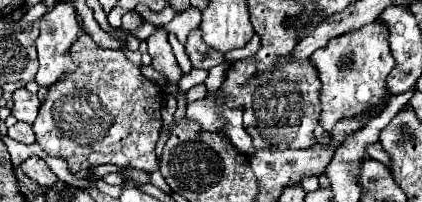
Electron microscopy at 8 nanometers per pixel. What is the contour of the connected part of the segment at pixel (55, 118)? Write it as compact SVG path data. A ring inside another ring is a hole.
M86 33L74 41L70 55L78 69L70 77L64 77L54 87L50 87L46 101L40 107L38 119L32 125L36 133L36 141L44 147L48 155L68 159L70 167L78 165L78 171L92 169L102 163L132 167L146 173L156 171L158 157L154 147L163 125L161 116L162 101L164 101L163 88L146 79L140 73L140 67L126 59L122 49L102 49Z

